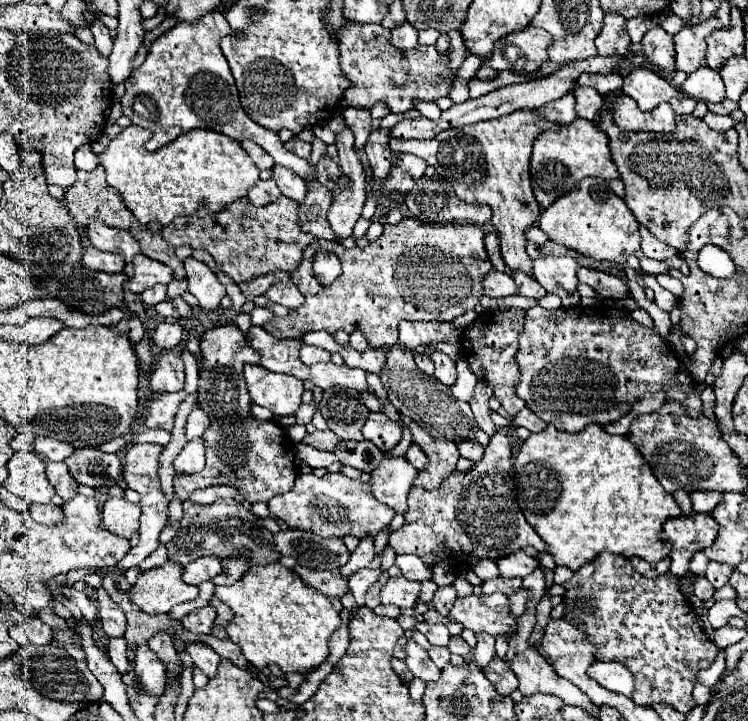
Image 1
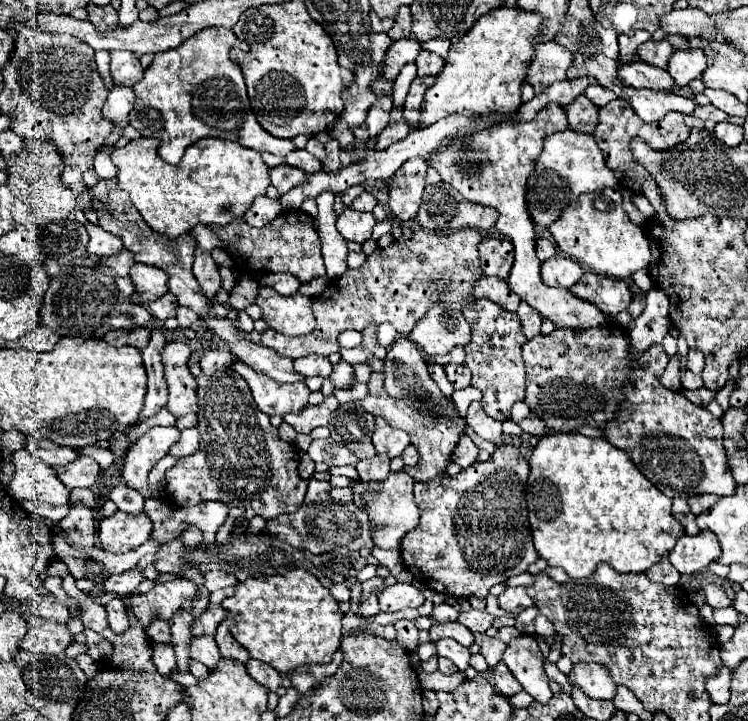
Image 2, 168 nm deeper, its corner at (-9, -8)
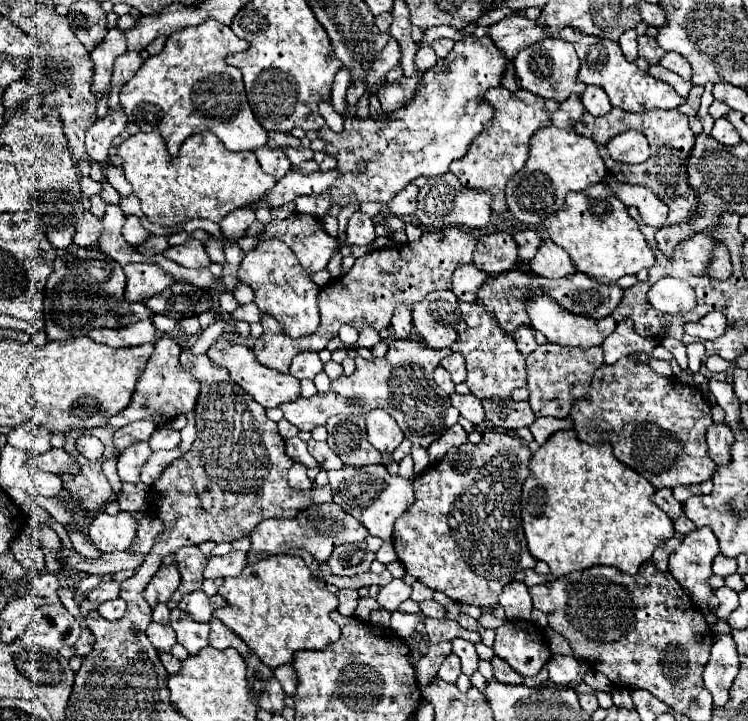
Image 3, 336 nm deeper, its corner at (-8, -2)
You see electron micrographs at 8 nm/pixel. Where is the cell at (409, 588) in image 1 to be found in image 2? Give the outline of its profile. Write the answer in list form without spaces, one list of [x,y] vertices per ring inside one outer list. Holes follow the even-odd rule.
[[[392,584],[380,594],[380,608],[384,612],[396,612],[404,608],[420,608],[424,604],[424,594],[414,584]]]

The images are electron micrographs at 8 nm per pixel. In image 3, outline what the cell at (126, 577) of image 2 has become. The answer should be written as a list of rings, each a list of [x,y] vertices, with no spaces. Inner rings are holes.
[[[113,580],[101,582],[101,584],[99,584],[95,590],[91,590],[89,596],[87,596],[87,600],[91,600],[95,606],[97,606],[97,604],[103,604],[103,602],[107,602],[107,600],[115,600],[115,598],[119,598],[119,582],[113,582]]]

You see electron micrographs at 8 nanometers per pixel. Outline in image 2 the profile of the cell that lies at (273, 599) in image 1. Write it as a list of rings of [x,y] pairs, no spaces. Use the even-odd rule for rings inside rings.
[[[294,568],[286,576],[248,578],[236,586],[232,598],[224,598],[222,606],[228,608],[228,617],[236,620],[230,628],[232,636],[252,658],[270,664],[280,674],[304,664],[328,664],[340,646],[340,620],[344,614],[318,578],[304,568]]]

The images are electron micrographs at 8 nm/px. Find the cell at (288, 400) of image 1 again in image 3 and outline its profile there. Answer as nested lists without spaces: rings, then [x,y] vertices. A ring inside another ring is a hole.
[[[217,340],[207,350],[207,356],[215,364],[221,364],[223,368],[227,368],[231,380],[235,380],[235,384],[239,384],[245,392],[249,392],[249,396],[255,402],[259,402],[263,408],[277,408],[283,402],[293,402],[299,398],[299,390],[301,390],[299,380],[293,378],[291,374],[279,374],[279,372],[273,372],[271,368],[265,368],[253,356],[253,350],[245,344],[237,344],[237,342],[229,342],[229,340]]]

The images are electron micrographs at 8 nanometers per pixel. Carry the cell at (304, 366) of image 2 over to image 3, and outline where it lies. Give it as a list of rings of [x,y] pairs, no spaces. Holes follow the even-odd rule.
[[[301,352],[293,358],[289,374],[295,376],[297,380],[303,380],[303,378],[313,380],[321,370],[323,370],[323,364],[321,364],[317,352]]]

